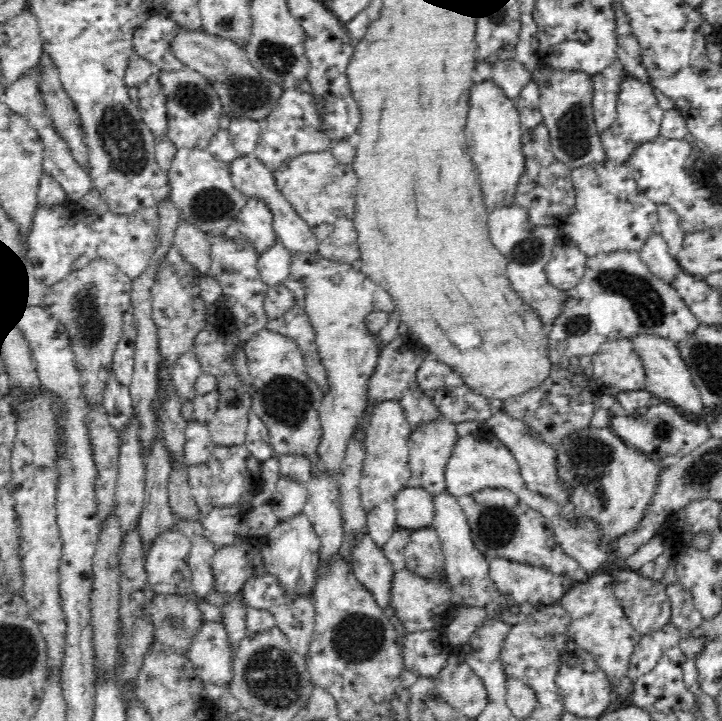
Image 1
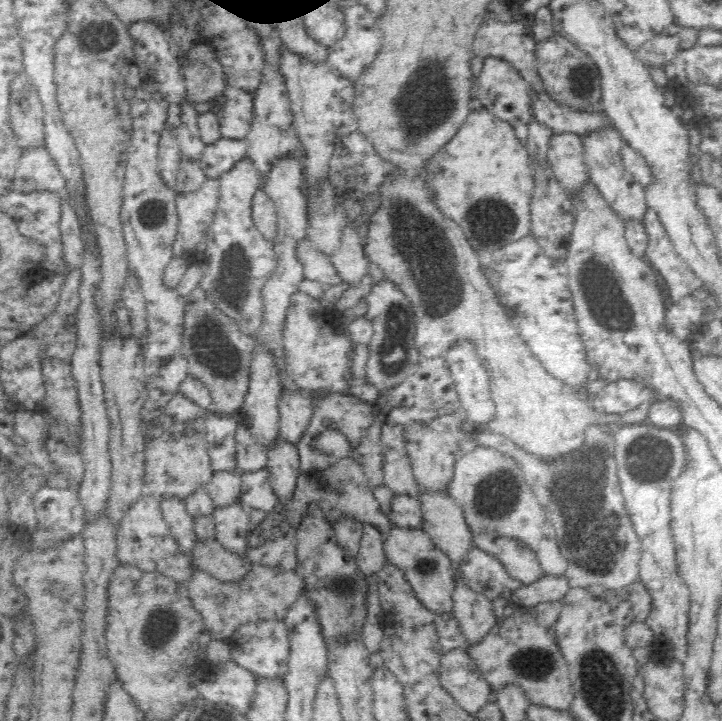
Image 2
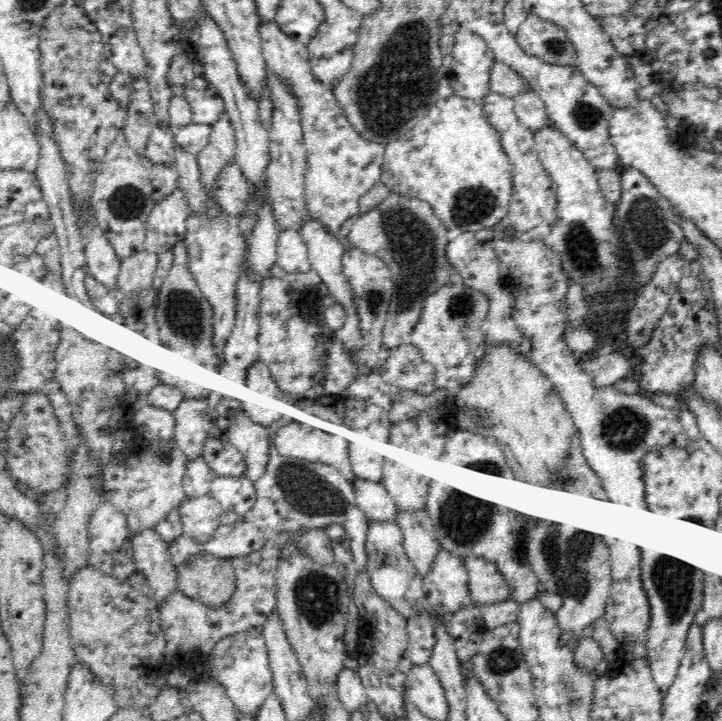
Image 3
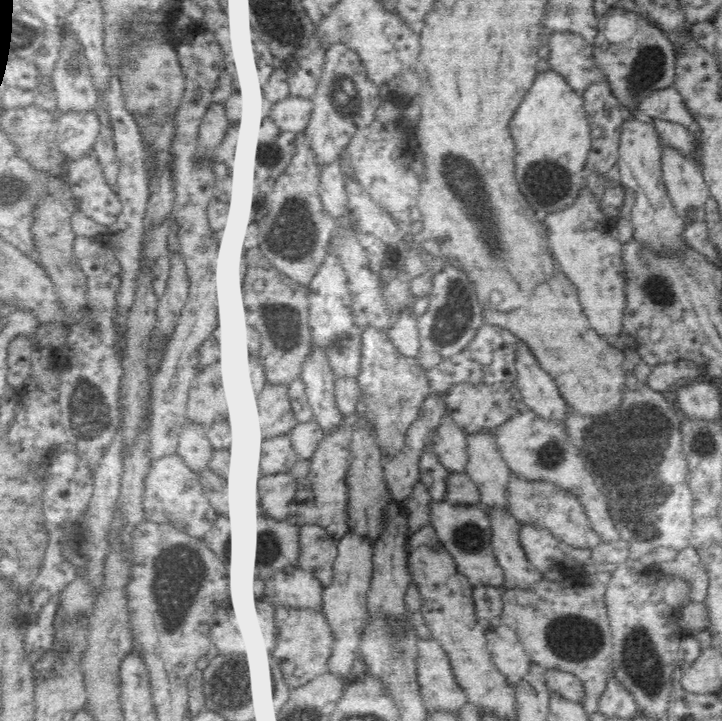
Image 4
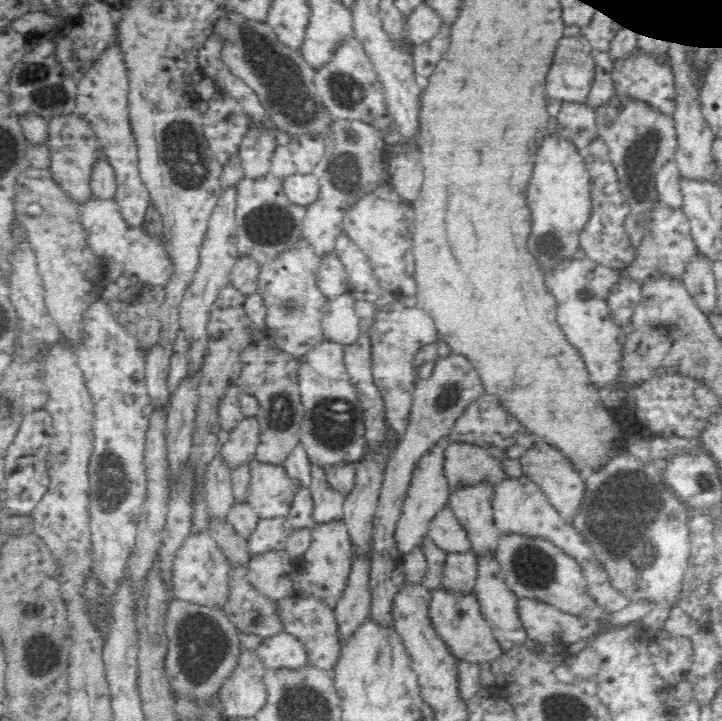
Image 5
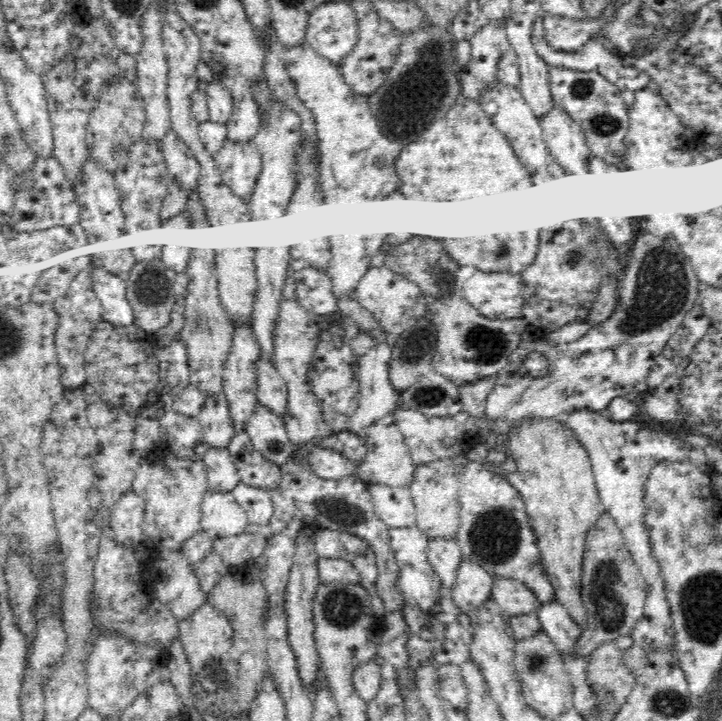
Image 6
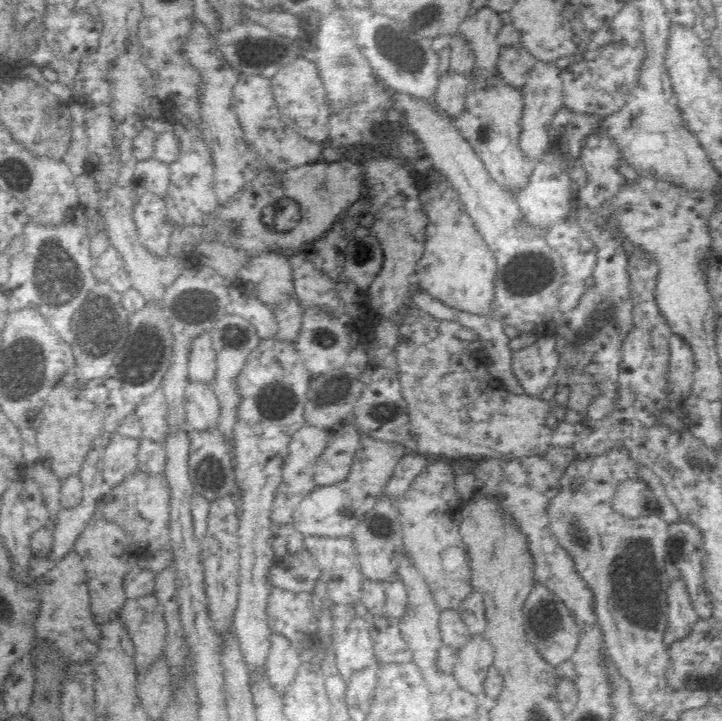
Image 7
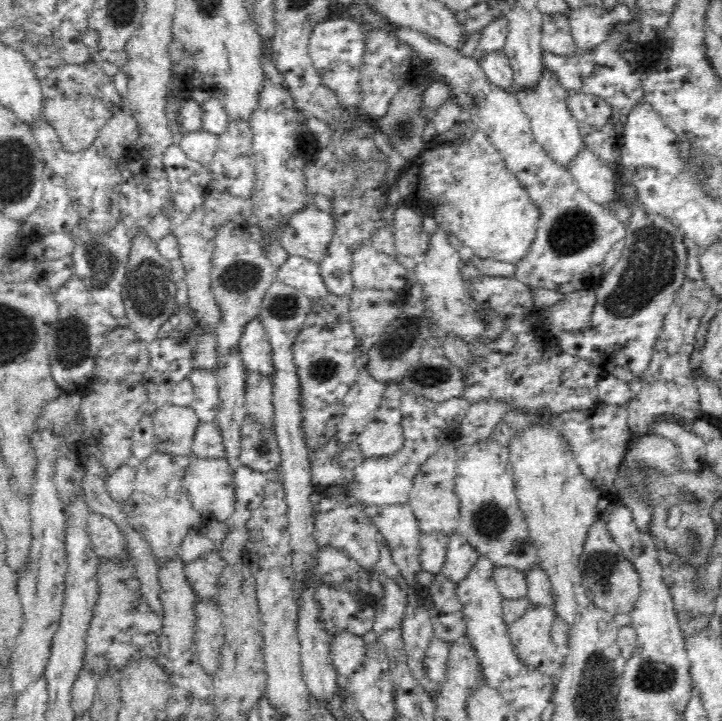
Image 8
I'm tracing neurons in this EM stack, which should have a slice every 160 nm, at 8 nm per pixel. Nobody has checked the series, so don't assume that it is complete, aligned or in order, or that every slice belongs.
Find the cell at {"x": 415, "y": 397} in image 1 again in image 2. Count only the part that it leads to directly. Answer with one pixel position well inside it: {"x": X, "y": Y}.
{"x": 434, "y": 446}

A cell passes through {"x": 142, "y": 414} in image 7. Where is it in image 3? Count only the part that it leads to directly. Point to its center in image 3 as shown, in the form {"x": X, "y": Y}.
{"x": 193, "y": 420}

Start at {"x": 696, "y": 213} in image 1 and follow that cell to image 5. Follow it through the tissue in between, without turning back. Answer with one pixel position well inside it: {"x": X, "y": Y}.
{"x": 706, "y": 205}

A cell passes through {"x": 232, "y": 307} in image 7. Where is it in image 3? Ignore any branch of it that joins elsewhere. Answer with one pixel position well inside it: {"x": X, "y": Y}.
{"x": 292, "y": 253}

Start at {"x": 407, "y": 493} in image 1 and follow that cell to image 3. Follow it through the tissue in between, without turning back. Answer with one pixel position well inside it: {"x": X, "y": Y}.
{"x": 370, "y": 425}

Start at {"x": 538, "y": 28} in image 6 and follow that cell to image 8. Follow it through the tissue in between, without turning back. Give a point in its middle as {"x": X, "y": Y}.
{"x": 605, "y": 73}

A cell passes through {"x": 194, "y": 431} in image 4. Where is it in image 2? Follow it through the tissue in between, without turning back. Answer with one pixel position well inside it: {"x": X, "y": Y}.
{"x": 181, "y": 525}

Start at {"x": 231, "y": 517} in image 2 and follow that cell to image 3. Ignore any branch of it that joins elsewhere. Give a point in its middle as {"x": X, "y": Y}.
{"x": 200, "y": 516}

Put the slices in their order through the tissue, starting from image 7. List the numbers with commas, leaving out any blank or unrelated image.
7, 8, 6, 3, 2, 4, 5, 1

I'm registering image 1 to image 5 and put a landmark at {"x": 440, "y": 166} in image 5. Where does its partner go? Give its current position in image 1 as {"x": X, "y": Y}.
{"x": 375, "y": 133}

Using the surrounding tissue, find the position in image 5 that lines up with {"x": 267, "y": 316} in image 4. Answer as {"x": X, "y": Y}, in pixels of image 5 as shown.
{"x": 262, "y": 385}

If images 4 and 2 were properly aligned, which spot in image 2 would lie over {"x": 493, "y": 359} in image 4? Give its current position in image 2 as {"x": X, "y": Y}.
{"x": 442, "y": 393}

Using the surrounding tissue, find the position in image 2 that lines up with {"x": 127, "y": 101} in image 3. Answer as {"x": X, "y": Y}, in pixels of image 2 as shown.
{"x": 151, "y": 113}

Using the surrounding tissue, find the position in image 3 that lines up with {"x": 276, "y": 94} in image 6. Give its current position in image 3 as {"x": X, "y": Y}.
{"x": 253, "y": 90}

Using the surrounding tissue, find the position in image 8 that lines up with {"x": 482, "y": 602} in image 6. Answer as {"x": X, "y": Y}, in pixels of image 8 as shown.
{"x": 479, "y": 582}

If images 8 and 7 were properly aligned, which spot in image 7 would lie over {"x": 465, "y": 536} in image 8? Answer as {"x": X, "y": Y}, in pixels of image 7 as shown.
{"x": 412, "y": 574}

